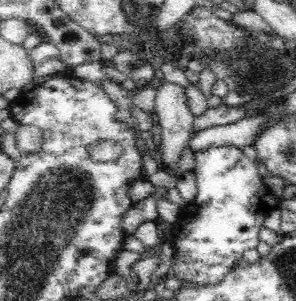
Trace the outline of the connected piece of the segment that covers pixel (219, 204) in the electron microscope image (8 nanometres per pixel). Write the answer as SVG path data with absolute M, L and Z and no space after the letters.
M235 146L208 147L195 152L196 164L193 172L197 179L198 192L181 210L173 222L173 266L171 275L183 281L216 284L248 249L255 249L259 243L259 229L263 219L272 209L277 209L279 198L272 189L265 186L252 159Z

